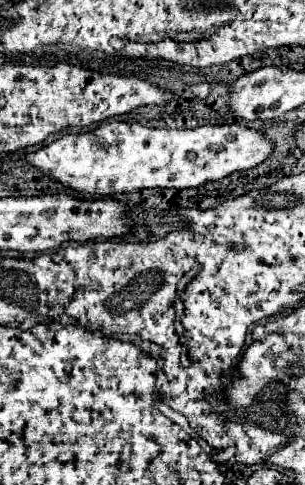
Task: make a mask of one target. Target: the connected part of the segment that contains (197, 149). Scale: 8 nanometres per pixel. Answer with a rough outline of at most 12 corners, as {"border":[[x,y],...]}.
{"border":[[112,120],[26,162],[88,196],[196,188],[272,152],[238,124]]}

